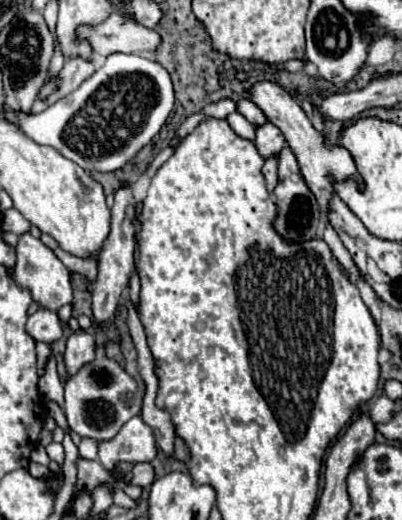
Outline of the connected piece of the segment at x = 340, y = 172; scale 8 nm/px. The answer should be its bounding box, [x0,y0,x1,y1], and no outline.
[249,80,359,212]

